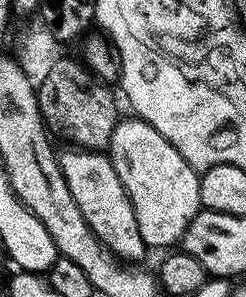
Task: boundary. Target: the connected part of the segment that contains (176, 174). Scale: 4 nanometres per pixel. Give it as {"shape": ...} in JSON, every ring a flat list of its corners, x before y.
{"shape":[[136,117,122,118,111,133,107,148,110,161,127,189,131,209,135,209,135,221,139,221,139,233,143,233,146,248,173,249,185,236,187,225,201,210,199,172,147,121]]}

